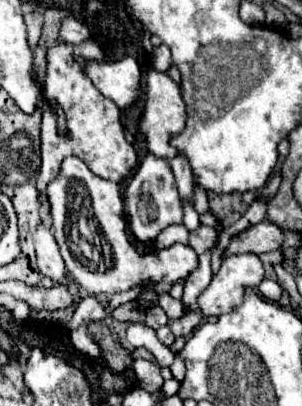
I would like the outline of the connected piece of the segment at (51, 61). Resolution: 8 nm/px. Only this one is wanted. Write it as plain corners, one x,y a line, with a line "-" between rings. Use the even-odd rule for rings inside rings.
60,41
56,47
48,49
48,67
46,67
46,77
44,77
44,101
46,101
48,109
44,109
44,113
42,113
42,135
40,135
42,167
40,167
40,175
36,181
40,213
44,217
50,215
46,185
50,185
50,181
54,181
54,177
58,177
58,169
66,157
76,155
86,163
94,163
94,173
98,177
114,181
114,183
120,183
136,165
136,151
124,139
124,133
122,133
120,109
110,99
106,99
92,85
92,81
80,71
80,65
74,61
74,55
104,61
104,49
94,41
86,41
82,45
70,45
70,43
-
56,105
60,105
64,111
66,135
58,133

